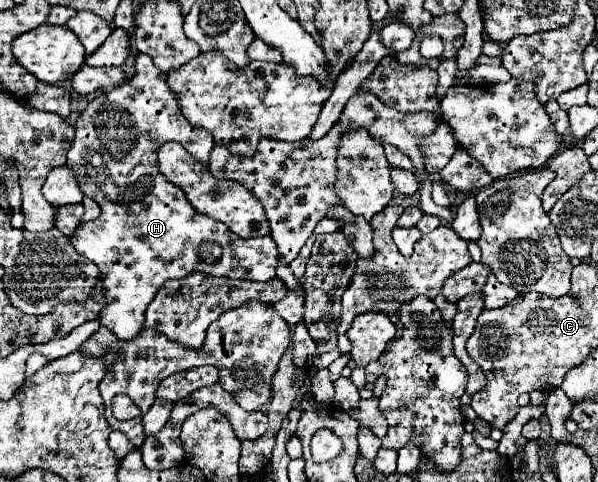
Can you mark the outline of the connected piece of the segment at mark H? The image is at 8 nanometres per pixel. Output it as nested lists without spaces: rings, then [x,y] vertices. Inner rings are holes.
[[[147,54],[135,56],[135,74],[115,86],[109,92],[99,94],[95,100],[87,104],[87,108],[79,114],[75,124],[75,140],[67,152],[67,166],[75,172],[81,190],[85,196],[91,196],[101,206],[101,214],[93,222],[83,222],[77,226],[73,236],[69,236],[73,248],[97,264],[103,274],[107,306],[103,308],[99,322],[107,326],[117,338],[133,340],[143,330],[145,310],[149,302],[155,298],[157,290],[171,278],[185,278],[191,272],[203,272],[209,276],[221,278],[239,278],[239,280],[255,280],[267,282],[277,274],[277,248],[271,236],[265,238],[239,238],[235,236],[223,222],[217,222],[205,214],[199,214],[185,192],[171,184],[159,170],[157,150],[163,142],[179,140],[187,152],[191,152],[197,160],[207,164],[207,156],[215,146],[211,132],[191,126],[185,116],[179,112],[179,102],[175,94],[165,86],[167,74],[159,70]],[[217,242],[223,246],[223,258],[217,264],[205,264],[199,260],[199,244]]]

